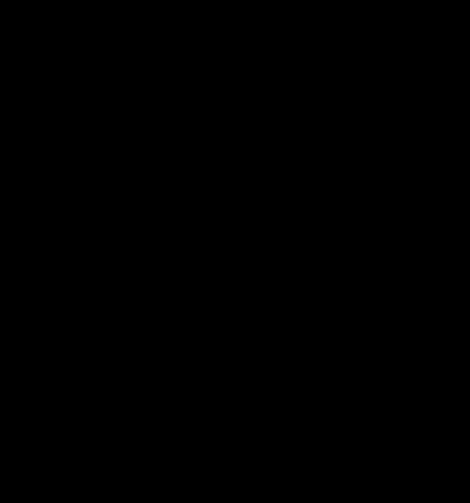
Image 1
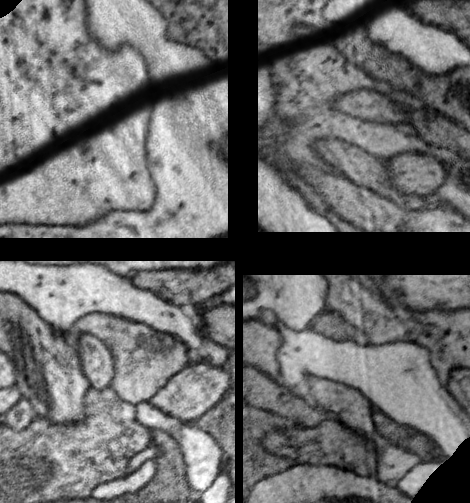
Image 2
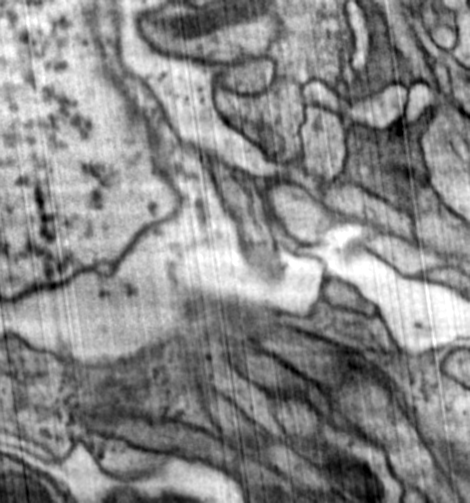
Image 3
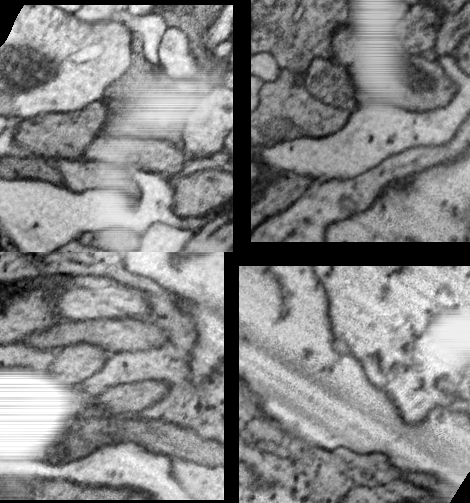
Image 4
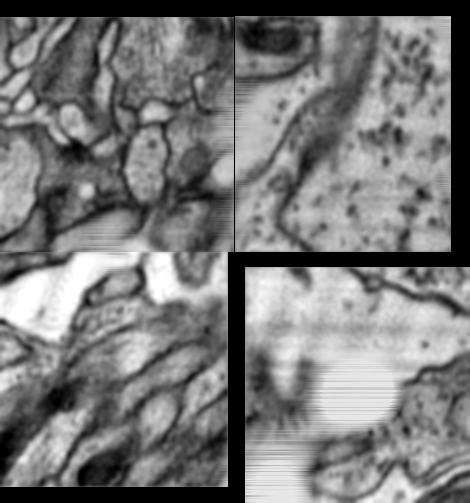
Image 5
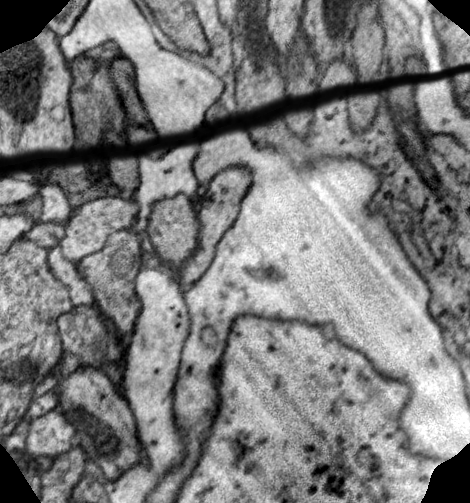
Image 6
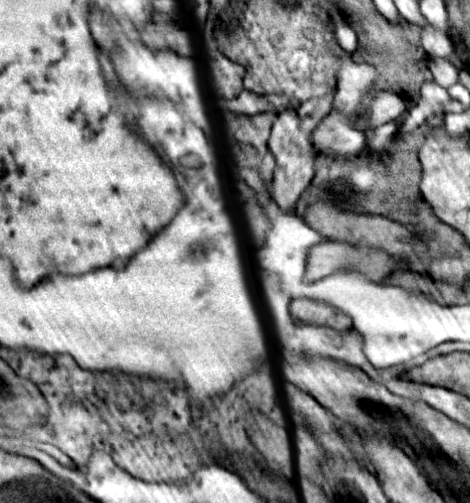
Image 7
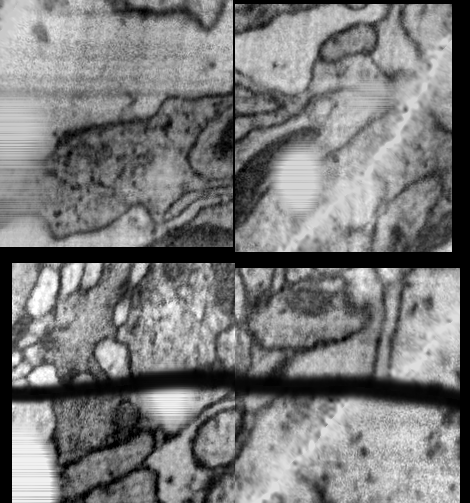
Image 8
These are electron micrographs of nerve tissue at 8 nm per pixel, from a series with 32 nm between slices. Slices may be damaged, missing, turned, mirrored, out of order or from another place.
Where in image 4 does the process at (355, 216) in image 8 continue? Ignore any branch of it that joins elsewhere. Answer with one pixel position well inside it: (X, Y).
(71, 364)

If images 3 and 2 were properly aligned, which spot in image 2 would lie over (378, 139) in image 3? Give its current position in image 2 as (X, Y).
(225, 436)

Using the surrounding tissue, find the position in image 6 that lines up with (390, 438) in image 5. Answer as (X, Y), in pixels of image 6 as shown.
(456, 233)

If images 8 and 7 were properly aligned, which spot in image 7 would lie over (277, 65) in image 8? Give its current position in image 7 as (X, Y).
(398, 337)

